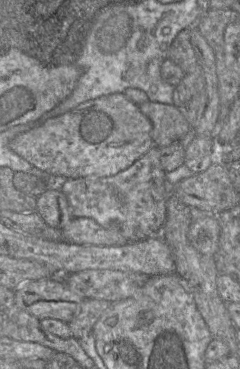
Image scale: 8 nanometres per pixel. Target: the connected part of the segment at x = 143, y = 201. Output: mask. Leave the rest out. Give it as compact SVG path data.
M153 146L129 168L108 177L82 177L66 180L61 188L74 218L91 218L101 226L128 225L139 229L144 238L161 235L167 218L167 200L173 186L166 181L160 163L160 148Z

